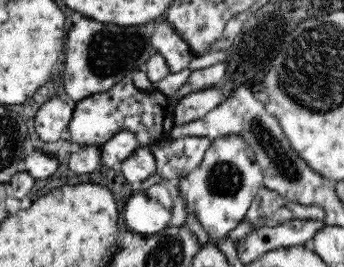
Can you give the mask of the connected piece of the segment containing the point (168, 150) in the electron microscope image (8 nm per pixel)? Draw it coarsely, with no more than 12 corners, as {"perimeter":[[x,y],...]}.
{"perimeter":[[167,137],[148,146],[155,173],[185,179],[211,138]]}

